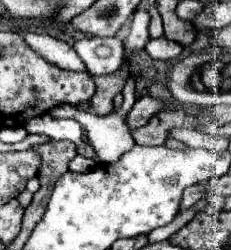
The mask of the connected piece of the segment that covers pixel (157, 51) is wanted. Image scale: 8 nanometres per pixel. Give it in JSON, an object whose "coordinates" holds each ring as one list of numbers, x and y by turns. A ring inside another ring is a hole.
{"coordinates":[[158,37,158,39,152,39,148,45,146,45,146,53,152,57,152,59,176,59,180,57,182,53,182,47,180,45,174,45,170,39,166,37]]}

